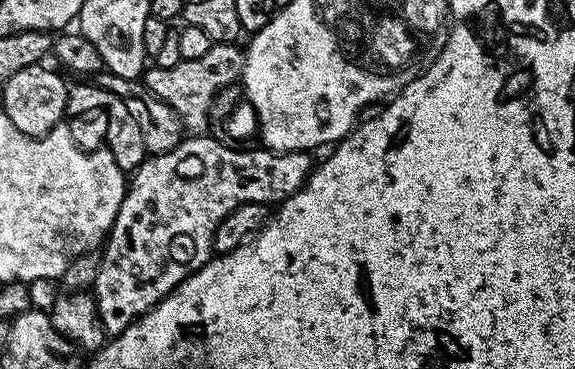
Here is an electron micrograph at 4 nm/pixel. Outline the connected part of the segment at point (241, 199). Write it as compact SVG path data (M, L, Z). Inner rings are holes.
M187 136L177 144L177 148L173 148L164 154L148 156L130 175L127 195L121 200L119 214L115 217L115 223L111 225L111 229L105 239L105 245L101 250L103 259L101 260L101 268L97 272L97 280L93 287L95 303L99 309L99 318L103 321L104 331L108 335L114 336L125 332L125 328L129 328L129 324L133 324L142 314L149 313L166 294L173 293L190 274L197 272L213 257L211 249L213 232L217 228L217 224L221 224L221 220L225 216L229 216L229 212L233 212L233 208L241 208L241 204L253 204L254 202L265 202L268 204L284 202L286 198L293 196L302 188L307 180L307 175L313 169L312 155L307 152L276 152L266 148L258 148L259 150L247 149L251 148L236 148L234 145L220 142L214 136Z

